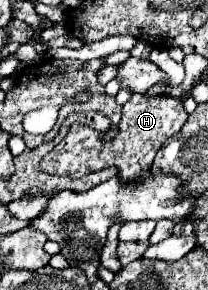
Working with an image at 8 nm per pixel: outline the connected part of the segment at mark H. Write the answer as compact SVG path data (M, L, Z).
M132 94L132 98L122 106L122 118L120 118L120 130L114 140L104 140L101 132L87 125L72 124L66 138L56 146L48 156L42 158L40 168L50 176L70 176L70 178L82 178L84 174L90 174L94 170L102 170L106 166L116 166L118 176L126 182L138 178L142 172L148 172L152 166L152 160L156 152L162 148L162 144L174 136L184 122L188 120L188 114L180 100L170 98L166 94L162 96L144 96L144 94Z

